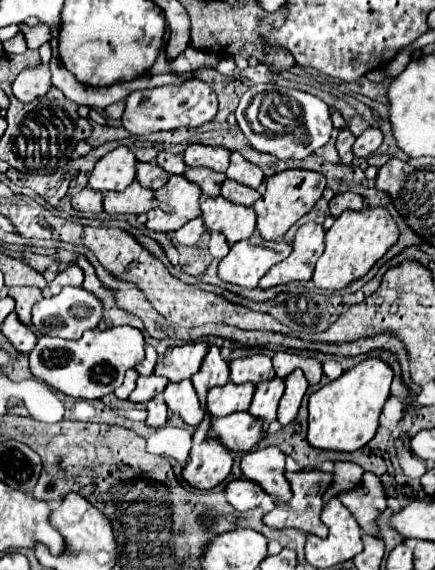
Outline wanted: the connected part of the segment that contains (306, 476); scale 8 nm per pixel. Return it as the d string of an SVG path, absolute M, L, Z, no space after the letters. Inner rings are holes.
M301 471L301 473L287 473L287 481L291 483L291 491L293 491L291 501L287 505L277 503L275 509L263 517L263 523L271 529L301 529L307 535L327 537L327 527L321 523L319 515L323 509L321 497L333 483L333 475L323 471Z

